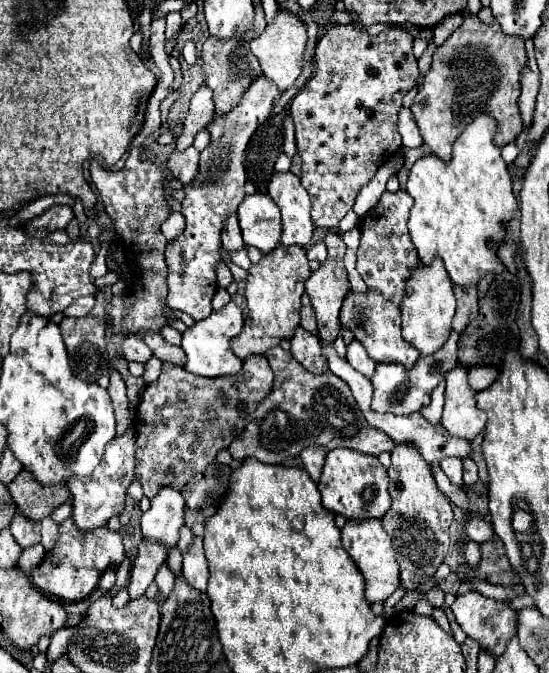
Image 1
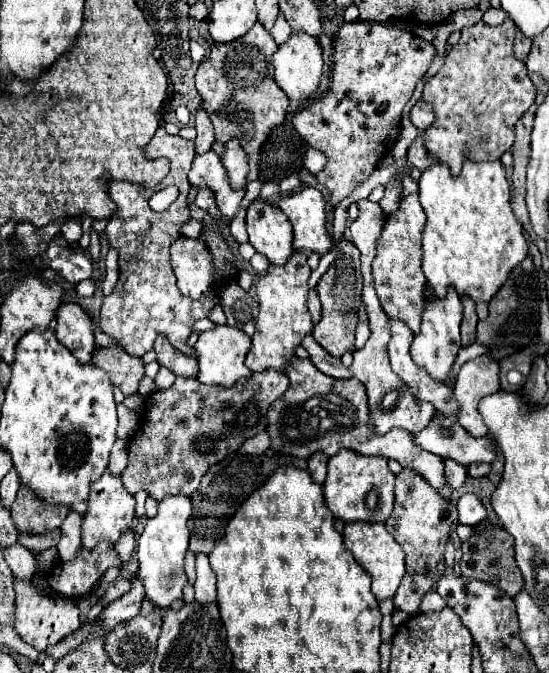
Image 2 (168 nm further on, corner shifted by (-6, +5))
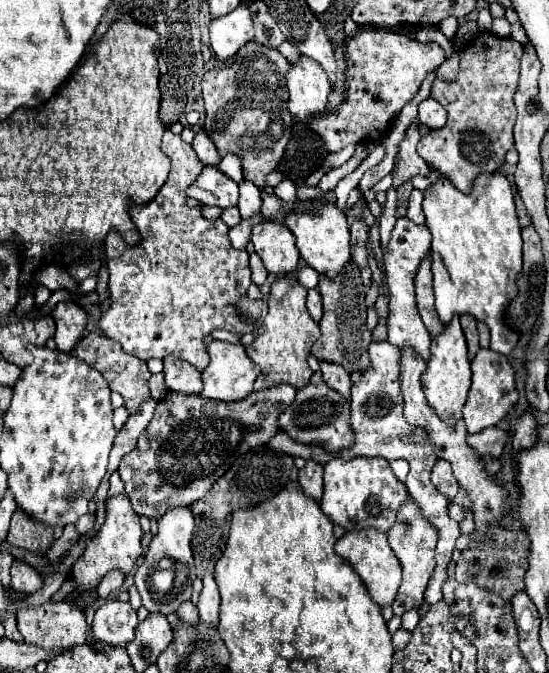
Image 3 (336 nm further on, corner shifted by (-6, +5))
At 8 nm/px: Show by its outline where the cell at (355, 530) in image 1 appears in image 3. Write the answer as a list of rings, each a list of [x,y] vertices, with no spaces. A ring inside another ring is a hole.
[[[362,529],[362,531],[348,531],[342,539],[338,539],[336,543],[336,553],[346,559],[352,569],[358,573],[358,577],[362,579],[364,587],[368,589],[370,597],[374,599],[374,603],[378,603],[380,607],[384,605],[392,605],[396,591],[400,587],[400,579],[402,579],[402,569],[398,559],[394,557],[386,533],[376,531],[376,529]]]

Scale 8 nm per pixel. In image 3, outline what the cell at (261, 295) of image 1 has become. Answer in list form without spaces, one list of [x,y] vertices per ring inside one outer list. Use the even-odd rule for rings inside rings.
[[[282,275],[270,287],[268,305],[270,311],[262,321],[260,335],[254,339],[252,345],[246,347],[248,357],[262,369],[254,387],[256,391],[260,391],[280,383],[288,383],[294,389],[302,389],[312,377],[312,369],[308,367],[310,349],[320,339],[318,323],[310,317],[306,309],[306,289],[298,283],[296,277]]]

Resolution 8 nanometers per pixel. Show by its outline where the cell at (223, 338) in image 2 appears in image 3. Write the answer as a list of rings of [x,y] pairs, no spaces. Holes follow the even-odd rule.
[[[212,341],[208,343],[208,353],[210,353],[210,365],[202,371],[202,397],[214,399],[214,401],[238,401],[248,397],[254,391],[254,381],[260,375],[260,367],[250,361],[250,357],[244,351],[244,345],[232,345],[226,341]]]

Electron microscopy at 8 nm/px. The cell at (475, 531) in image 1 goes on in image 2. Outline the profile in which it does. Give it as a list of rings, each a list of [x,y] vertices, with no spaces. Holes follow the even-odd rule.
[[[466,493],[458,499],[458,521],[470,527],[476,527],[486,519],[486,507],[474,493]]]

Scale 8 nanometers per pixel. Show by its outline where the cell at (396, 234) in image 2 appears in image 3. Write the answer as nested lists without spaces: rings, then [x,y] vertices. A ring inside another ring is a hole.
[[[400,217],[392,229],[392,239],[388,251],[384,253],[384,269],[390,289],[390,315],[388,315],[388,341],[400,349],[410,347],[424,361],[430,359],[430,333],[426,331],[414,299],[414,275],[422,255],[430,249],[430,231],[426,225],[416,225],[406,217]]]

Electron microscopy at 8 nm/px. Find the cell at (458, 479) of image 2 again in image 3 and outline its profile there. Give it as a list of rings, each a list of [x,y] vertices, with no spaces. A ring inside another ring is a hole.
[[[436,461],[434,465],[434,471],[432,471],[432,485],[442,493],[446,495],[448,499],[454,499],[456,493],[458,493],[458,483],[452,475],[452,469],[450,469],[450,463],[446,461]]]

